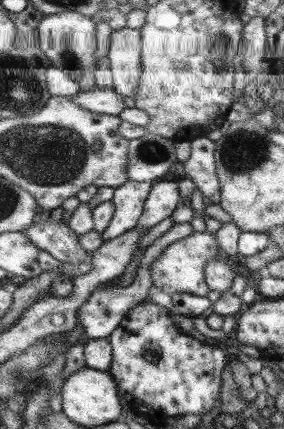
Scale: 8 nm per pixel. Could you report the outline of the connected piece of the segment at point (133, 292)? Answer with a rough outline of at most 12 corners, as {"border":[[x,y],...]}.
{"border":[[173,224],[144,249],[126,287],[97,288],[75,313],[88,339],[108,338],[151,287],[150,263],[192,232]]}

